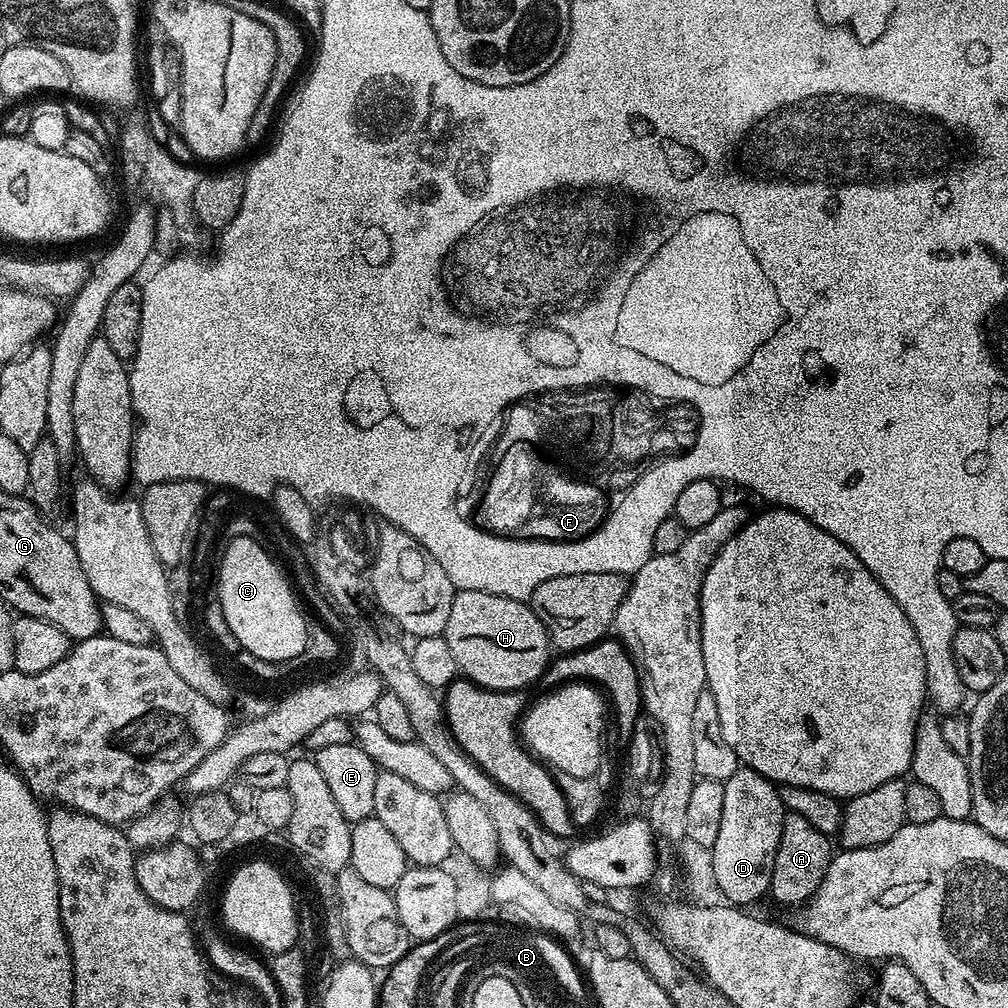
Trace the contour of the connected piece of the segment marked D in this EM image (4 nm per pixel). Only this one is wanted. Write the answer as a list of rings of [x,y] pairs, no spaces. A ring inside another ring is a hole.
[[[737,767],[729,780],[723,781],[726,799],[722,805],[722,827],[718,829],[718,839],[712,849],[714,878],[720,892],[729,905],[750,906],[755,900],[769,895],[774,870],[774,854],[782,838],[782,822],[786,815],[784,803],[780,801],[777,785],[758,774],[753,768]]]

